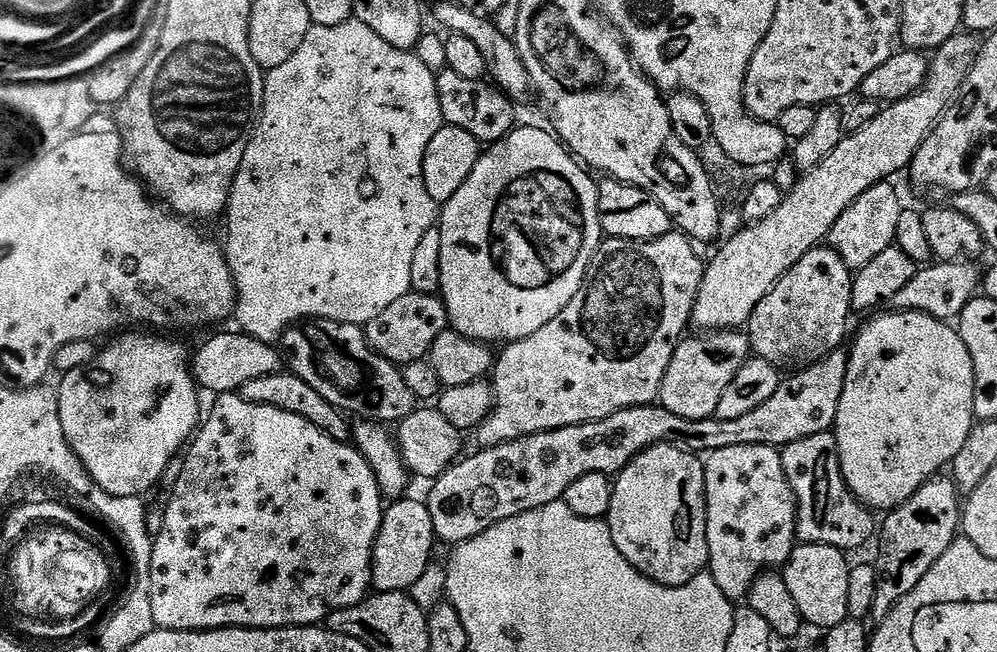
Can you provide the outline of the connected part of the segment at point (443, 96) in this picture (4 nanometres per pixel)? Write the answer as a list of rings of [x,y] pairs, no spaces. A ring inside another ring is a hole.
[[[445,67],[436,77],[438,86],[438,106],[442,106],[442,118],[449,128],[461,128],[466,134],[474,134],[481,145],[497,144],[503,136],[508,136],[517,127],[517,105],[505,92],[487,79],[462,78],[454,70]]]

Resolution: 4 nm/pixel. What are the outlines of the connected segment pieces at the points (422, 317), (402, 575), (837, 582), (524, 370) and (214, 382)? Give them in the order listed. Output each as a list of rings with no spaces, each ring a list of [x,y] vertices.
[[[410,291],[371,320],[366,326],[366,335],[368,344],[379,356],[385,356],[391,364],[403,366],[425,359],[434,340],[448,327],[448,311],[439,295],[427,296]]]
[[[400,498],[384,510],[384,521],[372,547],[371,587],[376,592],[408,592],[424,576],[432,560],[432,547],[438,544],[430,510],[423,499]]]
[[[797,543],[790,558],[782,565],[786,590],[798,605],[801,621],[805,625],[827,630],[849,619],[848,596],[850,591],[850,560],[845,553],[834,546],[825,544]]]
[[[679,231],[656,240],[605,239],[592,255],[588,272],[574,298],[538,334],[525,340],[513,340],[494,360],[494,407],[475,429],[481,449],[497,448],[509,440],[533,436],[539,432],[566,426],[589,424],[618,410],[656,404],[662,378],[674,358],[674,350],[690,328],[694,302],[704,277],[705,261],[695,252],[693,241]]]
[[[235,331],[220,332],[217,336],[210,337],[194,352],[194,359],[190,364],[192,375],[205,393],[236,394],[242,386],[246,386],[246,382],[254,382],[254,378],[266,378],[281,371],[282,356],[273,345],[263,344],[261,340],[255,340],[243,331]]]

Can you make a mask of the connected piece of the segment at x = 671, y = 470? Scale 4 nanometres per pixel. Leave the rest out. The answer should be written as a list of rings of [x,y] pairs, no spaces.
[[[659,444],[635,456],[634,459],[632,459],[632,463],[627,464],[627,466],[622,469],[611,485],[612,501],[609,504],[606,523],[610,534],[614,538],[614,546],[618,546],[618,550],[622,550],[622,558],[626,558],[626,562],[630,562],[630,566],[634,566],[643,576],[650,578],[654,582],[665,584],[666,586],[682,586],[709,567],[708,503],[706,502],[706,494],[704,493],[704,466],[705,461],[701,459],[697,453],[688,452],[684,448],[676,448],[673,444]]]

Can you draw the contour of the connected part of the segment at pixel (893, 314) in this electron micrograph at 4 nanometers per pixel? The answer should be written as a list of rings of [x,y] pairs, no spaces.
[[[895,310],[873,315],[872,318],[873,320],[857,334],[856,341],[853,342],[852,348],[850,347],[846,386],[842,390],[842,398],[838,402],[834,435],[838,442],[842,474],[849,490],[856,495],[861,504],[869,509],[884,508],[883,510],[891,510],[899,508],[901,504],[908,501],[927,480],[943,473],[951,465],[952,459],[958,454],[958,450],[962,450],[962,445],[966,443],[966,438],[974,423],[972,407],[974,406],[976,375],[974,374],[974,362],[970,350],[966,350],[959,331],[951,323],[936,320],[933,316],[927,316],[921,312],[898,312]]]

